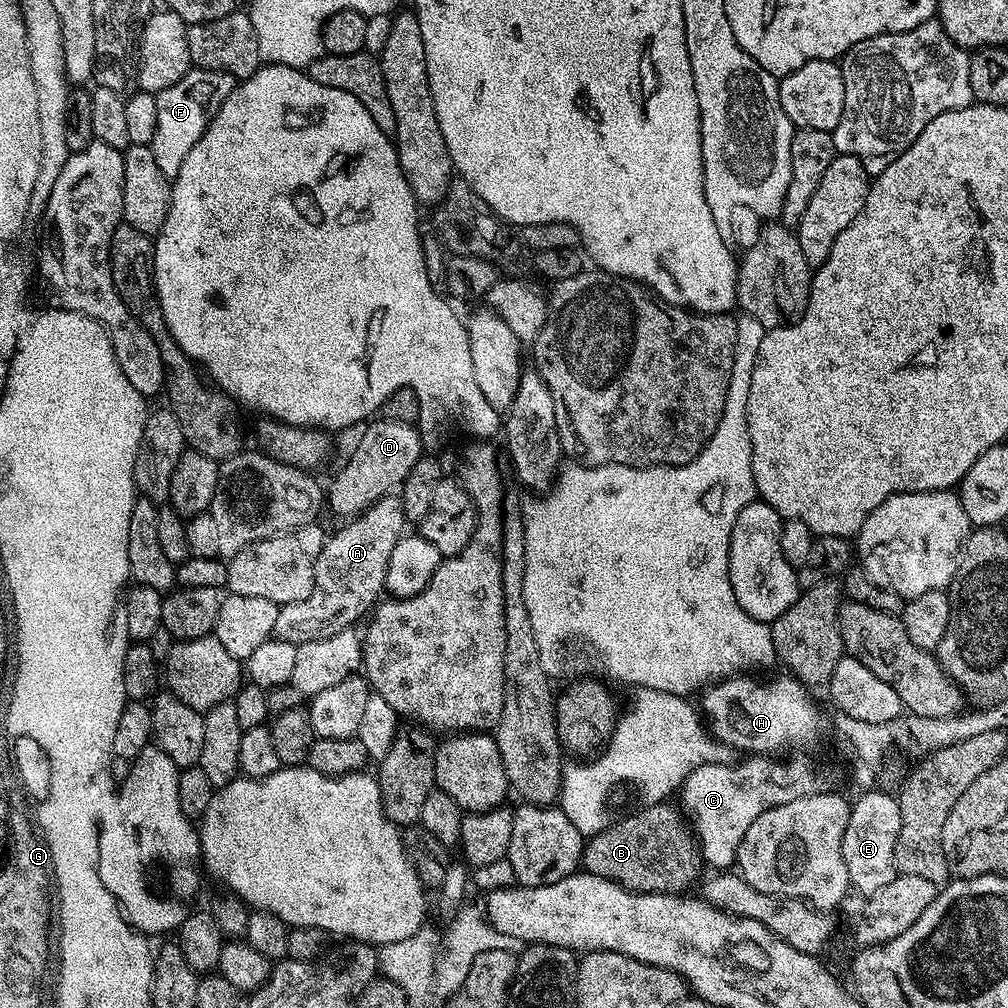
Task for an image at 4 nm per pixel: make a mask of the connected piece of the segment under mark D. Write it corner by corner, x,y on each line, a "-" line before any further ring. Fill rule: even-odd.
383,418
373,419
363,429
365,432
361,434
352,457
345,462
344,469
337,474
332,489
329,492
327,489
327,507
329,504
338,515
344,516
343,518
355,518
383,496
399,489
404,483
406,474
414,470
414,462
418,462
425,451
418,429
416,424
394,422

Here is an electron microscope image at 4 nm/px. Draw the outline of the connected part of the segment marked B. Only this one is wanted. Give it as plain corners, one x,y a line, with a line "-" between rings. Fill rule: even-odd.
668,802
645,805
640,811
624,817
616,824
611,823
599,833
593,834
585,841
581,856
583,869
595,876
612,880
631,892
676,894
681,890
691,889
688,887
695,882
696,875
699,874
700,868
702,869
698,840
682,819
681,813
675,807
672,809
670,805

